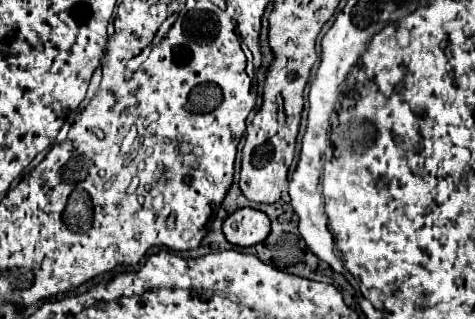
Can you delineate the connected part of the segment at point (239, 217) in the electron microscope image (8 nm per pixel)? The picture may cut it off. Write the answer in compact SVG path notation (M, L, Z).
M238 209L224 221L224 235L228 243L238 247L252 247L262 243L270 233L270 219L258 209Z

